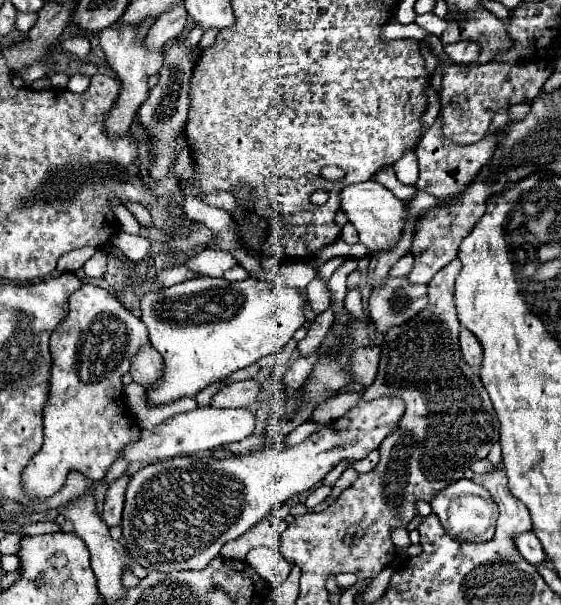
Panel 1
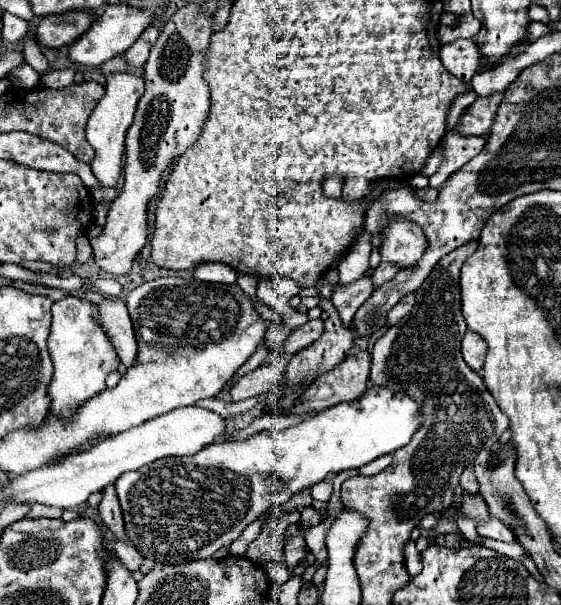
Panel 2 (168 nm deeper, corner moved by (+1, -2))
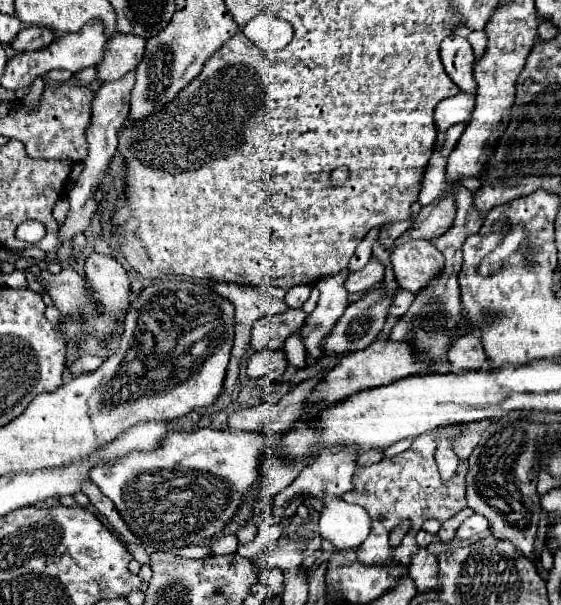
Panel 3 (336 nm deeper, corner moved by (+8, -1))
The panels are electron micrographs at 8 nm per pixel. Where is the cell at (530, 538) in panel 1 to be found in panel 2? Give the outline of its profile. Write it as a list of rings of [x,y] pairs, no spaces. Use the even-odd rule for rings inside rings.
[[[493,517],[491,523],[485,523],[483,527],[479,527],[479,535],[491,537],[491,539],[499,539],[499,541],[505,541],[505,543],[519,543],[515,533],[497,517]]]

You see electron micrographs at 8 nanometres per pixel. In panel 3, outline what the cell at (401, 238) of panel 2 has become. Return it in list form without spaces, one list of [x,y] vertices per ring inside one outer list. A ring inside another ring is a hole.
[[[406,242],[392,250],[392,266],[400,288],[416,294],[444,270],[444,256],[432,242]]]

